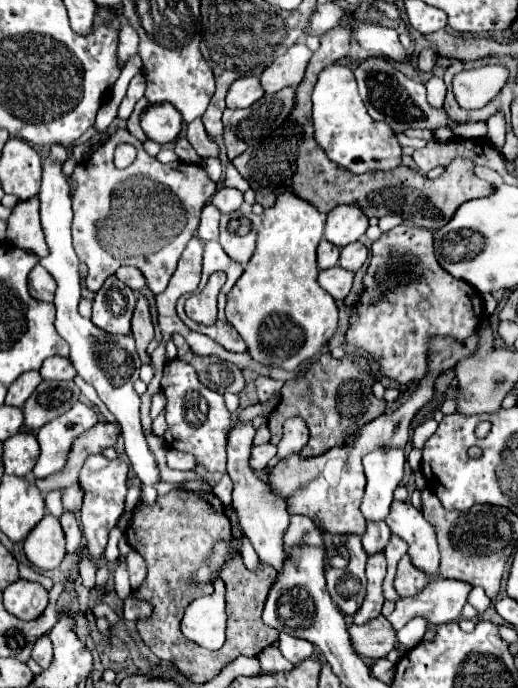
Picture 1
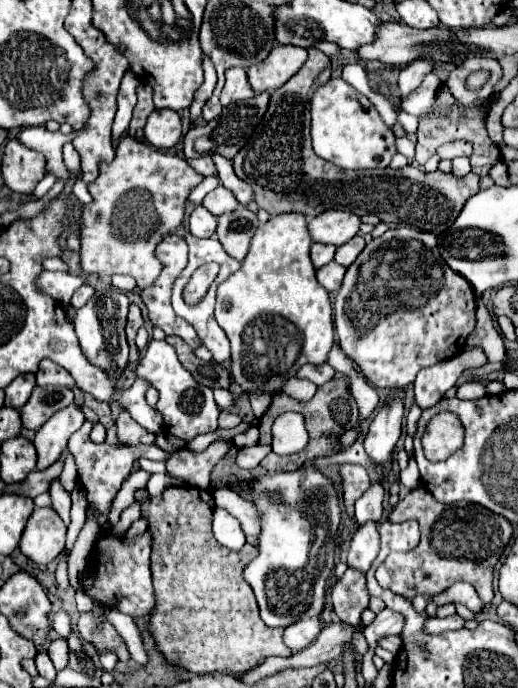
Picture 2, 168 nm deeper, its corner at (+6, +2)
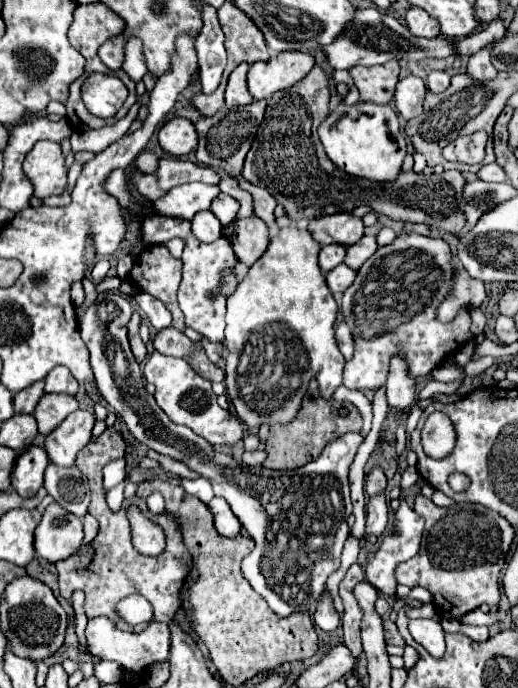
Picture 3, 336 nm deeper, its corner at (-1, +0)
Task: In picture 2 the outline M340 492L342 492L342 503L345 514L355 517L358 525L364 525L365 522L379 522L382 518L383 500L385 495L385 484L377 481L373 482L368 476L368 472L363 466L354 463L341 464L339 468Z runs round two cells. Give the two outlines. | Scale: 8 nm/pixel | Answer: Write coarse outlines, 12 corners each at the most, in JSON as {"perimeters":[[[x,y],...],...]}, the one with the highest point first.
{"perimeters":[[[341,464],[340,492],[345,514],[373,484],[363,466]],[[377,481],[356,500],[355,521],[379,522],[385,484]]]}

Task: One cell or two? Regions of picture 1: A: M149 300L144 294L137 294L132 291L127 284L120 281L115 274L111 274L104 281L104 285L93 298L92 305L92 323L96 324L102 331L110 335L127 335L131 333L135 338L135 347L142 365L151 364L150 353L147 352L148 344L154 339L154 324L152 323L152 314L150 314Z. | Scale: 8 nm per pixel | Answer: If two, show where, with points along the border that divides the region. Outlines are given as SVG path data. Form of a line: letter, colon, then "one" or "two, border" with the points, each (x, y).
A: two, border (137, 294), (130, 319), (131, 332)

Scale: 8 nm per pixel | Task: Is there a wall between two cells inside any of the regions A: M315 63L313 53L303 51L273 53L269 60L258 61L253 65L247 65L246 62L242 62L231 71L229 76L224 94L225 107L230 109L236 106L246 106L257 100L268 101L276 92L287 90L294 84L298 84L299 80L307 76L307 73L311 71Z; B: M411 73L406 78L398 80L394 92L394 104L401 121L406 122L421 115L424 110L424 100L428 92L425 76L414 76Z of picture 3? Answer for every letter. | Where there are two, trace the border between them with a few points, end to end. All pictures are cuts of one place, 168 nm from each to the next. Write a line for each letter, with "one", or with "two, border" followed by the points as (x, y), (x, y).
A: two, border (250, 65), (246, 73), (246, 84), (248, 92), (254, 100)
B: one

